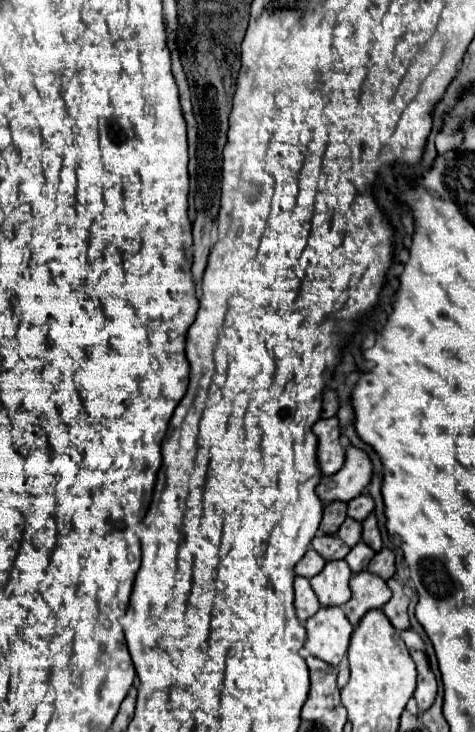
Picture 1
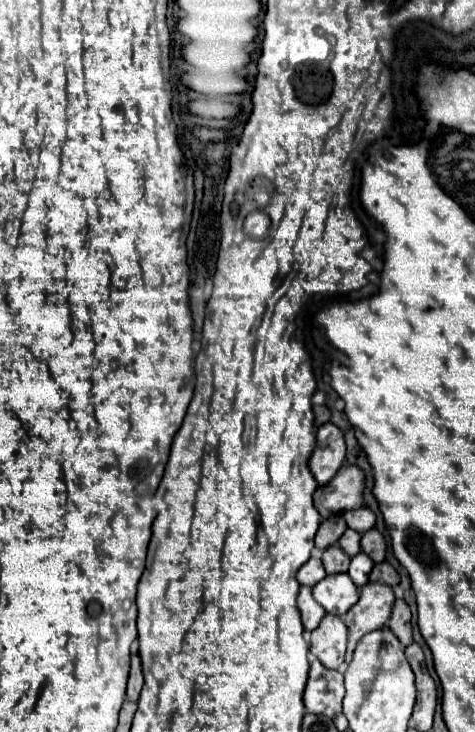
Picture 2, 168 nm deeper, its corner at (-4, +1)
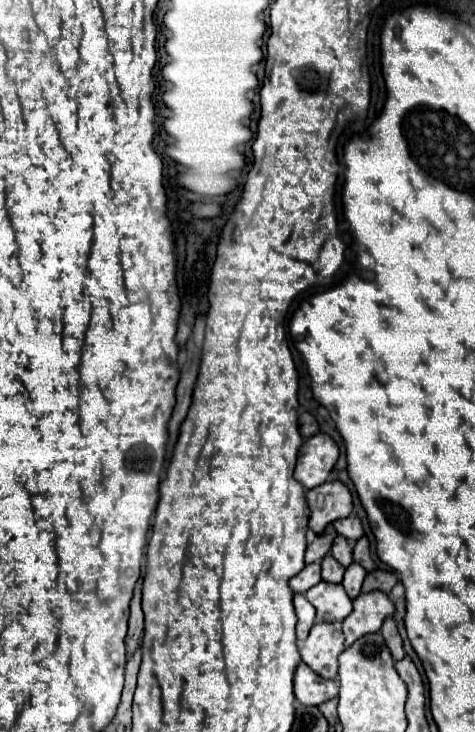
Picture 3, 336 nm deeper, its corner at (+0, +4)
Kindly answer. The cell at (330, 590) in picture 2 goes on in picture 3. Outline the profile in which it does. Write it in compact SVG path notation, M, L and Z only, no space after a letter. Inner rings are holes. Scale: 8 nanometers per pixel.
M319 582L305 596L317 610L317 622L343 622L351 614L351 598L341 584Z

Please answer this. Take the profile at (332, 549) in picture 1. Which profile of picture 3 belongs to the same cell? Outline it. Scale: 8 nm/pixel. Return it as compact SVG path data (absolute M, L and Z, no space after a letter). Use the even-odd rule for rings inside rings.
M329 554L321 560L321 576L325 582L331 582L331 584L341 584L343 580L343 572L345 568Z

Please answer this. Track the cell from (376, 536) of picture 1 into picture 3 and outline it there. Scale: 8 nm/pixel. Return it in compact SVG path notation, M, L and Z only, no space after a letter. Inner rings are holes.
M365 536L353 544L353 560L361 564L367 572L375 570L375 562L371 560L371 554L369 554L369 540Z

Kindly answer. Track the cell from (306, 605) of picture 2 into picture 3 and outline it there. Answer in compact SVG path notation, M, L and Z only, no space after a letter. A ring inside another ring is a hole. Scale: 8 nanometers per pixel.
M295 594L293 598L295 604L295 612L297 612L297 640L305 640L311 626L315 624L315 608L309 604L309 600L303 594Z

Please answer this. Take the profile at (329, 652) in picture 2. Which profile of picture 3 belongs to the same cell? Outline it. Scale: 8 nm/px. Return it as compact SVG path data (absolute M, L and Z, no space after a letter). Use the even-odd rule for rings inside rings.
M319 622L311 628L309 638L299 650L301 660L321 678L337 678L337 656L345 650L345 638L339 624Z

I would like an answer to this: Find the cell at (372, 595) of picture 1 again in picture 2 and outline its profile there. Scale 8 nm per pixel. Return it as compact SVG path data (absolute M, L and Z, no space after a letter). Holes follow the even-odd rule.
M367 583L359 589L359 601L345 613L345 625L349 627L347 657L353 653L357 641L379 627L383 627L393 609L393 589L385 583Z

